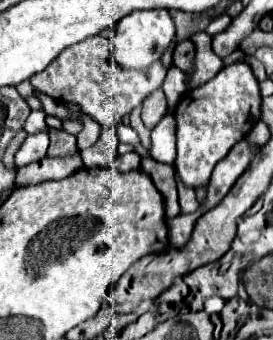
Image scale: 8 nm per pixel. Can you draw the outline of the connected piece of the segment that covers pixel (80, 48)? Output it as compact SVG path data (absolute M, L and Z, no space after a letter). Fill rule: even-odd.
M98 34L96 38L86 38L84 42L70 46L64 50L56 62L48 64L46 70L30 78L30 84L36 92L50 96L52 100L64 102L64 104L76 104L86 116L96 120L102 126L102 136L100 140L88 148L82 150L80 156L84 160L86 168L96 168L96 166L110 166L114 156L116 156L116 146L118 146L118 132L116 126L122 123L126 114L132 112L138 104L144 102L144 98L154 92L156 88L162 86L166 70L162 62L156 62L156 66L148 68L146 72L136 72L136 70L120 70L112 62L112 42Z

